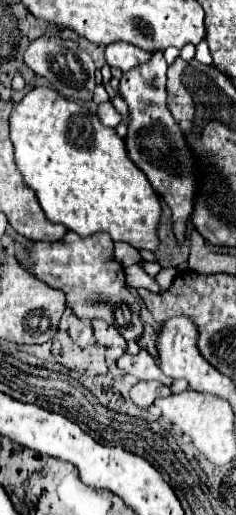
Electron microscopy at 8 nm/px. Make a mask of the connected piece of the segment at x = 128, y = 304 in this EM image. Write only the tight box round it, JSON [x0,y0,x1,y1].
[29,232,143,340]

